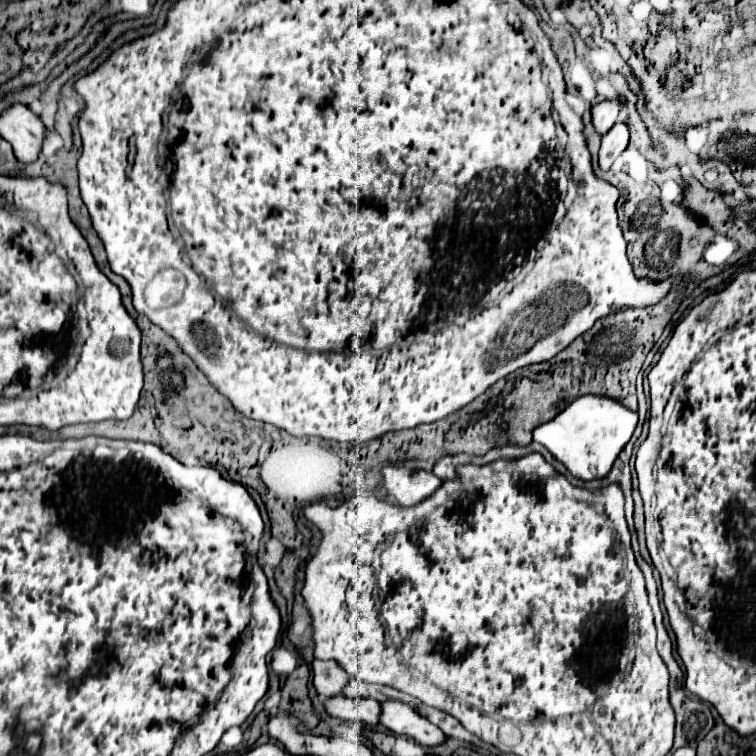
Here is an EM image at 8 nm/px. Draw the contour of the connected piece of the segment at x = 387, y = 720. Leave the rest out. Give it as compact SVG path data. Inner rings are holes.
M385 701L385 703L381 703L381 707L383 707L381 725L391 729L393 733L407 735L425 747L443 745L447 741L447 735L437 725L427 721L407 703Z

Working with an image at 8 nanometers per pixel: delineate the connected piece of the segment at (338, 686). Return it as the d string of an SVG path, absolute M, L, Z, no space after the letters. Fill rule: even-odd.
M313 661L313 685L319 693L319 699L331 699L335 695L343 695L343 687L349 683L349 675L335 661Z

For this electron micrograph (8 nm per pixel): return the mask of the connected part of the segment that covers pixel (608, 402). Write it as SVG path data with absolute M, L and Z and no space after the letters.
M583 395L555 419L539 425L533 431L533 441L541 443L557 461L561 461L569 469L573 477L581 481L595 481L611 473L615 461L619 459L619 453L631 441L635 427L637 413L625 409L621 403L609 397Z

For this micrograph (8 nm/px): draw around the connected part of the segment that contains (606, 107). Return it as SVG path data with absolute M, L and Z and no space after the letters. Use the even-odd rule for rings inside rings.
M617 99L603 101L593 107L593 127L599 135L605 135L617 123L619 109L621 109L621 105Z

